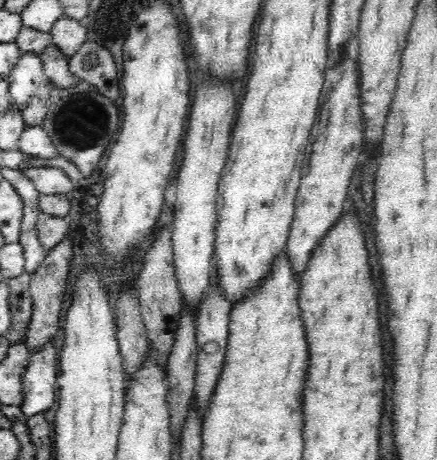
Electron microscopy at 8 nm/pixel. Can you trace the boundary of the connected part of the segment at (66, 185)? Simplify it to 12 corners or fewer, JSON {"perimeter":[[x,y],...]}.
{"perimeter":[[31,167],[23,173],[39,194],[66,194],[74,182],[59,168]]}

